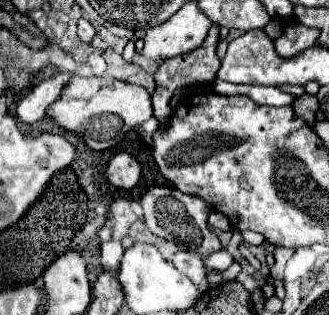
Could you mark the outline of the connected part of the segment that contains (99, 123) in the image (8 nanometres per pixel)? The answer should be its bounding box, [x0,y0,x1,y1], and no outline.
[47,75,153,151]

